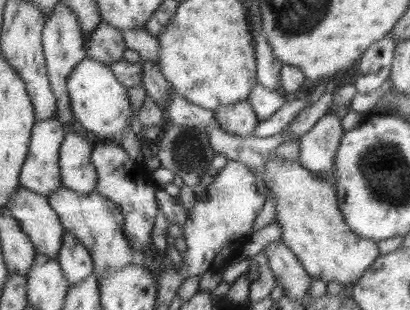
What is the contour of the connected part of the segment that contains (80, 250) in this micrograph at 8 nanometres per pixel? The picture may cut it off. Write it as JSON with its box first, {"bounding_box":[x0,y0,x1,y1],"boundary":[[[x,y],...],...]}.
{"bounding_box":[57,231,93,285],"boundary":[[[70,231],[64,232],[57,261],[70,285],[83,281],[84,278],[93,274],[92,256],[84,245],[79,244],[74,233]]]}

